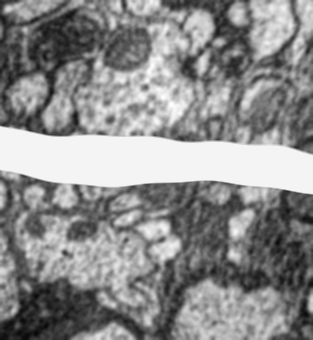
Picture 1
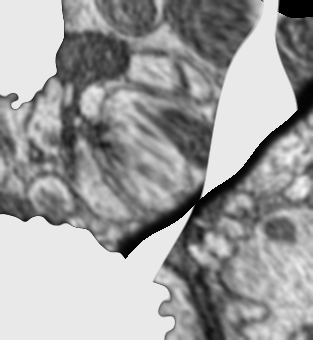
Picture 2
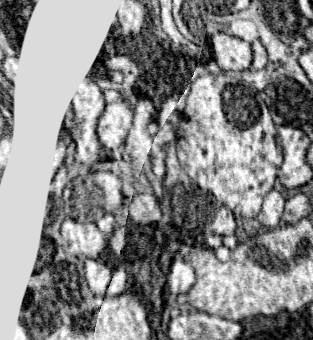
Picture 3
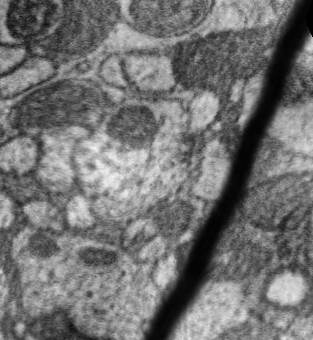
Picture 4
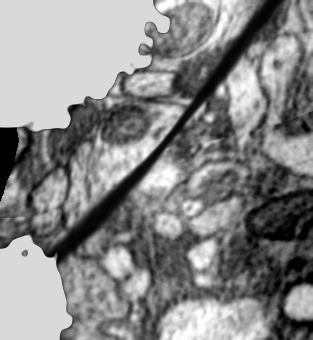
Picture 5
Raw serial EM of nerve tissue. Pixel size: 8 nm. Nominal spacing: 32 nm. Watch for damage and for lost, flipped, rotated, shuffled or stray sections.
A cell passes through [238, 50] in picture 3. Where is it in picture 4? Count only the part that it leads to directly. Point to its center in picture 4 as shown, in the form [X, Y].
[149, 74]

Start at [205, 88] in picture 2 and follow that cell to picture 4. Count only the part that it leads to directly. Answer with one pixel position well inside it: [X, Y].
[113, 75]

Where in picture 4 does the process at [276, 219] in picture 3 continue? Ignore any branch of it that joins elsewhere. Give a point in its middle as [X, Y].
[78, 216]

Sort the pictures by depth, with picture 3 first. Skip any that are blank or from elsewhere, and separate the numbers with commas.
3, 1, 5, 2, 4

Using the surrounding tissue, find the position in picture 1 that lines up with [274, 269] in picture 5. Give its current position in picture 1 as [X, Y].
[300, 256]

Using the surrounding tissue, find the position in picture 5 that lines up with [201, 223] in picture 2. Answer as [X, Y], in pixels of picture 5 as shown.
[127, 236]

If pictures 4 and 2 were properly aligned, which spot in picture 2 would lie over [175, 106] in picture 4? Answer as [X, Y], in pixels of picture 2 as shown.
[121, 93]

